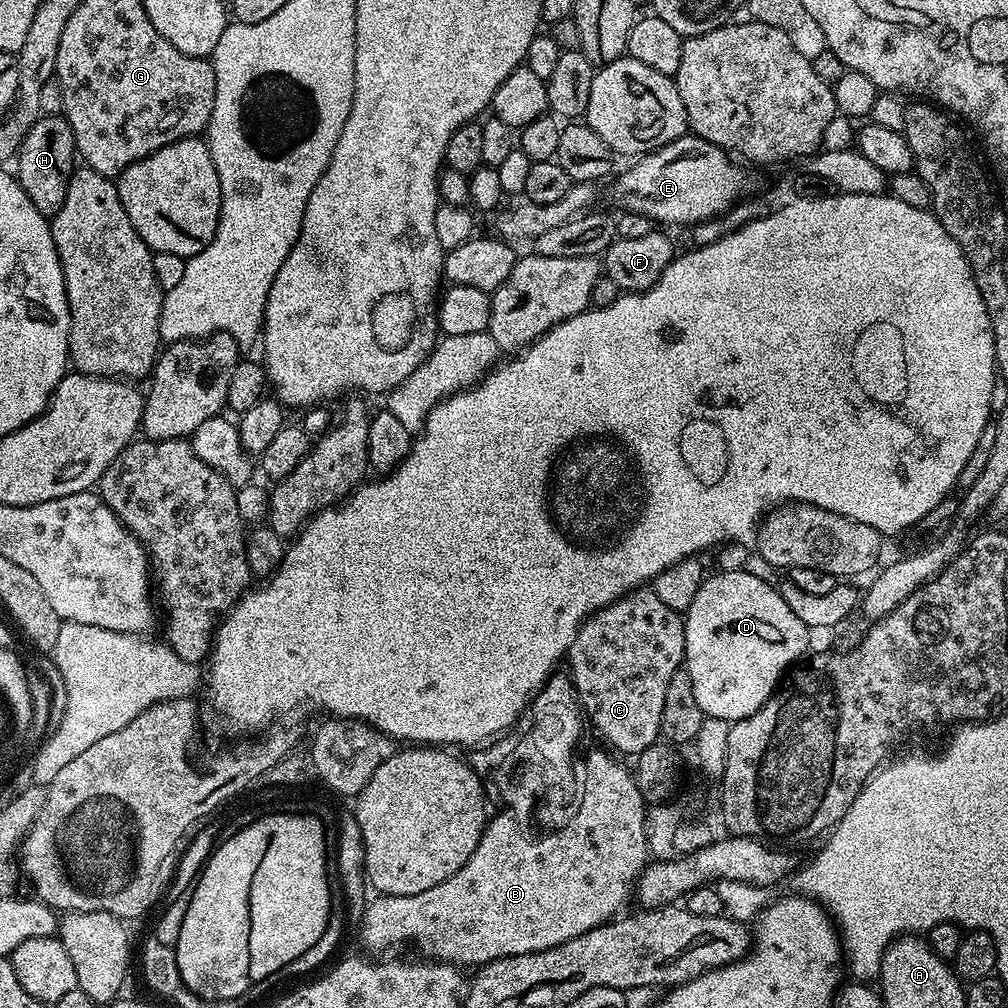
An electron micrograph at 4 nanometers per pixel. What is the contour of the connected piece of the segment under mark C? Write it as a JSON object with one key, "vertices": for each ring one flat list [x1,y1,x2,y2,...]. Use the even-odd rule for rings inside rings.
{"vertices":[[648,586,627,592,620,600,593,612,566,653,583,715,594,725,600,725,603,729,600,740,617,753,641,754,661,739,666,685,683,662,681,613,670,610]]}

